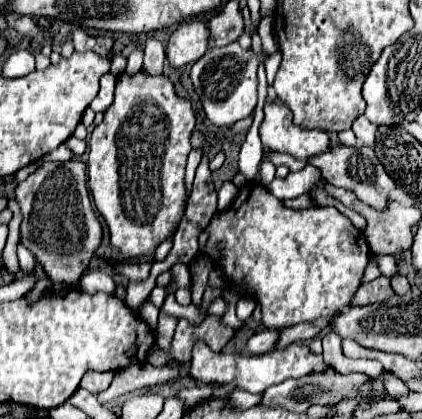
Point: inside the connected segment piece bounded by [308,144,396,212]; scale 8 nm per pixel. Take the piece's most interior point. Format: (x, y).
(357, 168)

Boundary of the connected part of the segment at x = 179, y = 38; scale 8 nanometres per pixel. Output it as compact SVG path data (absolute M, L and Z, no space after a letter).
M200 18L182 22L166 44L166 58L172 68L182 68L196 62L206 52L208 30Z

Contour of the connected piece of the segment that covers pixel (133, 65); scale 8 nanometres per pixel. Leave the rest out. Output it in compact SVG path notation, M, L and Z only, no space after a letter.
M134 50L130 56L128 56L128 64L126 64L126 74L128 76L134 76L142 70L142 50Z

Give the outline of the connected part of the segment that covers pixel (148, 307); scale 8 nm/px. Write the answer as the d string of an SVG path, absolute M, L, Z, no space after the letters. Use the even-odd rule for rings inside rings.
M144 304L144 308L142 308L142 320L150 326L150 328L156 328L156 324L158 324L158 314L160 314L160 308L156 308L156 306L152 306L152 304Z

